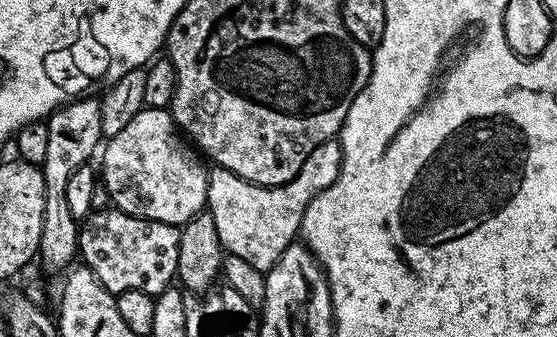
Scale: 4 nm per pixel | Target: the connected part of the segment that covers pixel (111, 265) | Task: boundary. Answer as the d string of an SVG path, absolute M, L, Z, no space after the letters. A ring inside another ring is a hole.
M116 209L95 211L80 224L77 245L84 266L90 267L113 296L139 289L154 297L162 295L177 279L180 226L140 219Z

